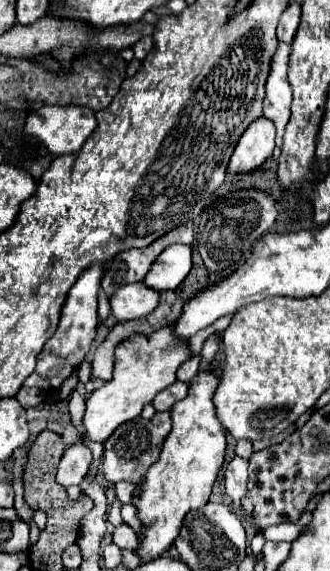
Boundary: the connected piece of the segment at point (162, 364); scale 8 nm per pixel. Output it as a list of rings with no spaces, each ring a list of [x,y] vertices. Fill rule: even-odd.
[[[161,328],[153,332],[151,336],[131,336],[129,340],[121,342],[115,348],[115,366],[113,366],[113,378],[103,382],[97,390],[89,394],[85,400],[85,414],[83,414],[83,430],[85,438],[93,442],[105,442],[117,426],[123,422],[129,422],[137,418],[145,404],[151,404],[159,390],[167,388],[175,382],[177,368],[189,360],[189,346],[183,344],[183,348],[171,348],[171,340],[175,340],[175,334],[171,328]]]

